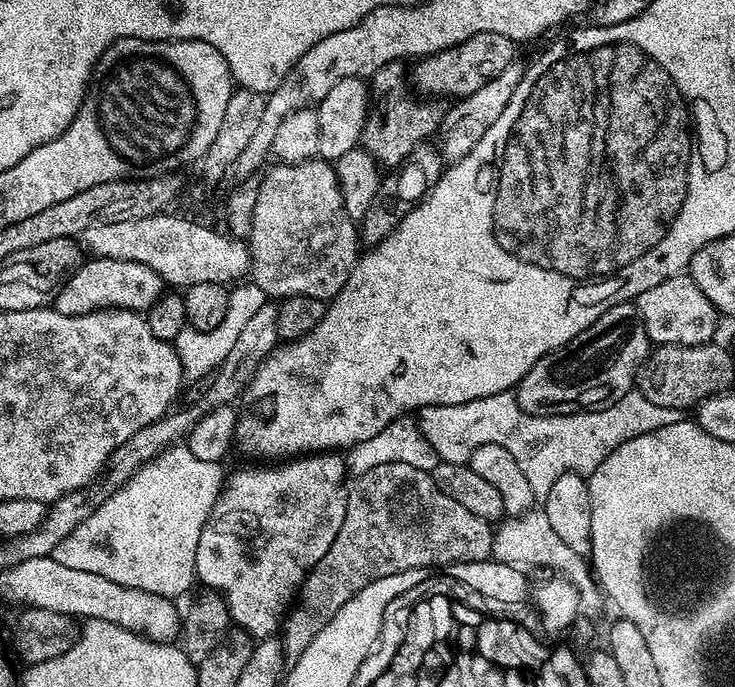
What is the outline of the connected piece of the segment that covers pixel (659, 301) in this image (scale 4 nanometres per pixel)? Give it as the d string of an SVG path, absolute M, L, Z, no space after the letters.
M672 274L666 282L658 282L658 286L650 286L635 301L638 314L646 326L646 334L653 345L681 344L682 346L698 346L709 343L716 332L716 307L698 290L698 286L687 275Z

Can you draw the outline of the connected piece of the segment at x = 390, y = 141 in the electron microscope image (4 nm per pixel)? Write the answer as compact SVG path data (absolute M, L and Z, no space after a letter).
M395 60L382 66L370 77L370 107L362 137L364 151L372 155L377 165L391 170L399 169L407 157L429 139L427 136L439 129L449 109L449 105L439 99L417 98L413 95L410 91L410 76L406 68L404 72L404 68L401 61Z

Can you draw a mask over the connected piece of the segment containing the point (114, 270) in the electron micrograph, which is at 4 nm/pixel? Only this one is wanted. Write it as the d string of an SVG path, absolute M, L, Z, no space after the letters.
M122 258L85 259L78 271L60 286L54 307L58 314L81 316L102 308L125 308L131 312L143 313L165 291L164 280L150 270L150 266L142 266L142 262L122 262Z

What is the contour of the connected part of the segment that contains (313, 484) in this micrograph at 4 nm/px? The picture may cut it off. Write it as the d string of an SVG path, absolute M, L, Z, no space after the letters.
M339 451L314 452L295 458L285 459L275 466L252 466L256 468L240 468L236 473L227 477L226 483L212 507L212 513L204 524L204 529L196 551L196 578L205 589L219 592L220 597L228 603L228 614L231 623L241 632L248 633L253 641L259 642L275 637L281 631L282 625L293 607L294 601L308 577L308 571L330 550L334 538L338 538L338 530L342 527L342 518L346 518L346 502L348 501L349 485L346 483L344 456Z

